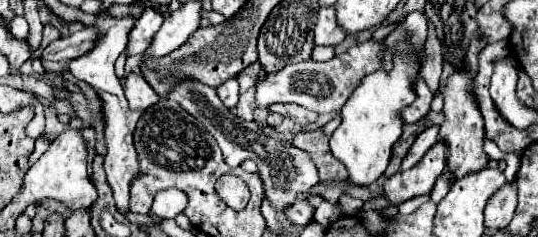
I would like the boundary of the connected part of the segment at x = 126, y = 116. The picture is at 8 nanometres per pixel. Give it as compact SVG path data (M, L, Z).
M102 17L96 21L94 27L100 29L100 37L96 41L96 47L84 55L78 57L74 61L70 61L70 71L76 79L90 83L102 97L104 101L104 115L106 115L106 147L108 153L104 157L104 169L106 169L106 177L108 183L114 191L114 199L116 199L116 207L122 215L128 215L128 193L130 193L130 185L132 185L132 177L136 177L138 169L138 157L136 157L136 147L134 147L134 129L136 129L136 121L140 119L140 111L132 111L128 107L124 89L122 89L122 81L116 77L114 73L114 63L118 59L118 55L126 49L126 39L130 29L134 27L136 17L124 17L124 19L114 19L114 17Z

